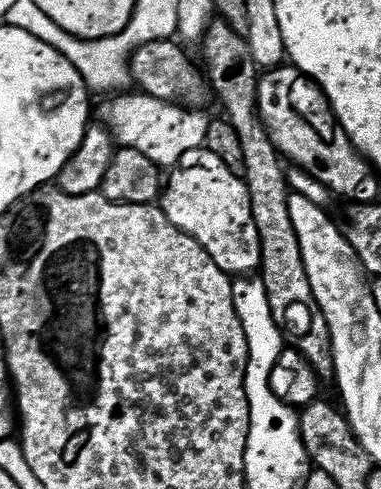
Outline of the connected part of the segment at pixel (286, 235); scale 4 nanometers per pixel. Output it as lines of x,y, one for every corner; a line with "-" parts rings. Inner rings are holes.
216,17
208,24
202,36
204,43
204,63
208,66
208,79
224,106
223,114
238,133
242,141
244,170
242,178
246,193
250,197
250,209
254,225
260,238
259,278
268,294
268,304
272,316
283,334
297,347
309,367
317,376
331,376
334,371
332,361
332,340
328,334
328,322
324,310
318,305
316,295
308,280
308,264
305,252
300,251
301,236
294,229
288,213
290,188
286,182
286,167
282,156
270,141
268,130
256,110
256,81
258,67
249,54
247,38
224,18

